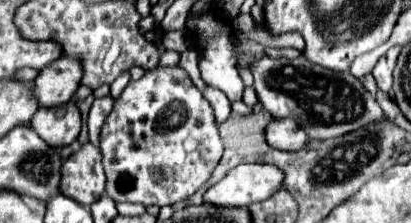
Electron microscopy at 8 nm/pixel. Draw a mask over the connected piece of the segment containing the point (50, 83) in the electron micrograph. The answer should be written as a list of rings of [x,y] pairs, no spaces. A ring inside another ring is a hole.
[[[59,57],[47,65],[33,79],[37,105],[47,109],[71,101],[79,87],[79,77],[83,77],[83,69],[79,69],[79,61],[73,57]]]

